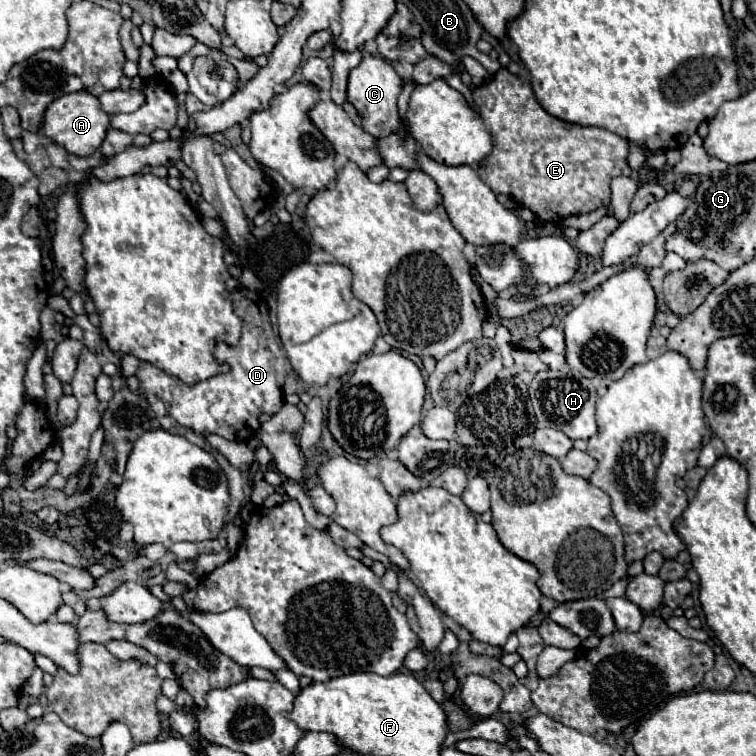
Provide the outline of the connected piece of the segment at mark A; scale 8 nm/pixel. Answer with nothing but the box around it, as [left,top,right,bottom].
[42,91,110,157]

